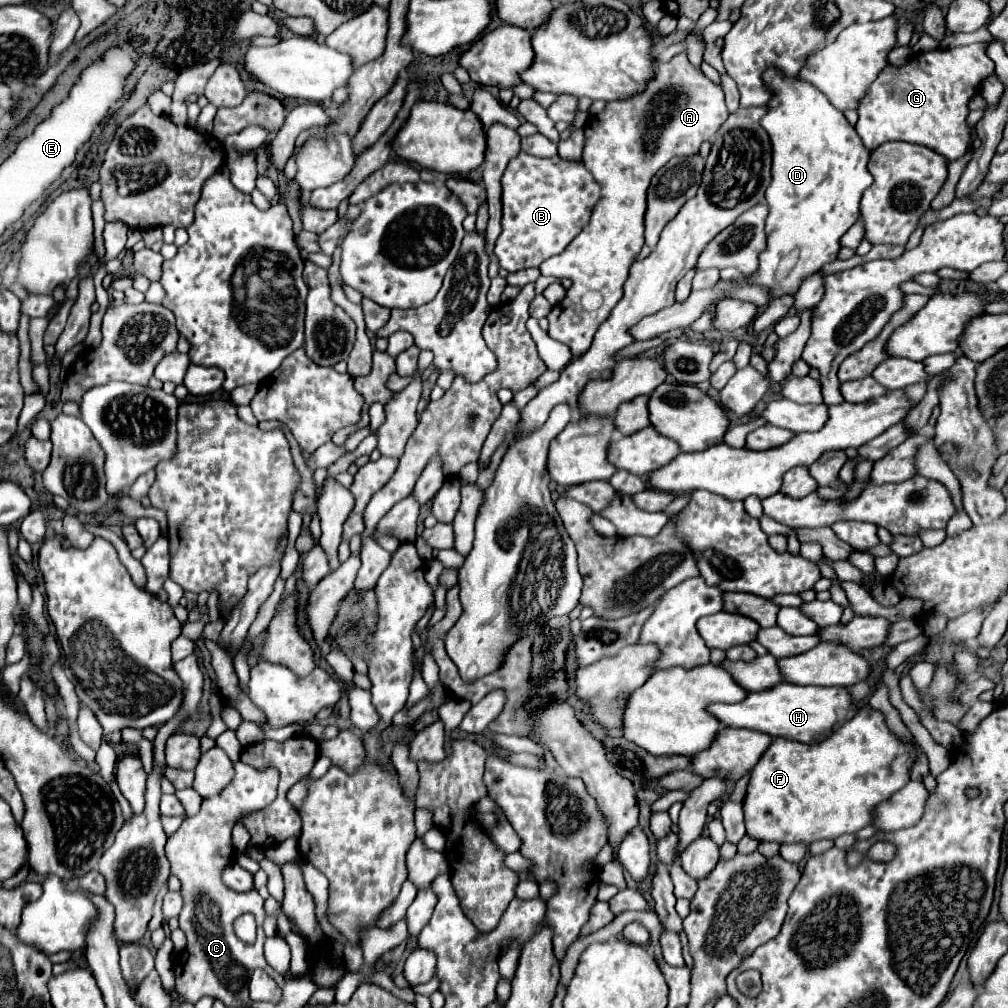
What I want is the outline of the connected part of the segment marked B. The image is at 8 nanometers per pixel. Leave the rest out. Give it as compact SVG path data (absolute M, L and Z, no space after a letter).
M520 152L508 162L502 176L502 234L494 248L500 266L518 272L560 254L590 220L598 198L600 186L582 162L566 162L558 156L536 158Z

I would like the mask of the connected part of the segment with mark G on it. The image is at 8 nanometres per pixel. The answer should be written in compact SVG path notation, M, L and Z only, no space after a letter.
M984 44L914 54L900 68L888 64L856 108L860 116L856 132L868 150L890 140L904 140L928 146L954 162L970 146L970 128L966 126L968 100L978 94L982 80L990 74L994 74L994 64L984 52Z

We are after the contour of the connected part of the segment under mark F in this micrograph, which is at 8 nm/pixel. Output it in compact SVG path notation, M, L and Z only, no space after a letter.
M860 708L858 714L846 722L844 726L840 726L830 738L822 740L822 742L812 742L812 744L802 744L802 742L792 742L788 738L774 738L772 746L764 752L764 756L760 758L760 762L754 766L752 774L750 774L750 782L748 782L748 792L746 792L746 798L744 798L744 824L746 824L746 834L758 842L778 842L778 844L796 844L796 842L802 842L806 846L810 846L812 842L816 840L836 840L838 836L842 834L854 834L858 832L860 828L868 826L872 822L872 808L878 804L890 798L890 796L903 788L910 781L910 768L914 764L918 756L918 748L912 746L912 744L906 744L906 742L900 742L886 726L884 722L884 714L880 710L874 710L874 708Z

